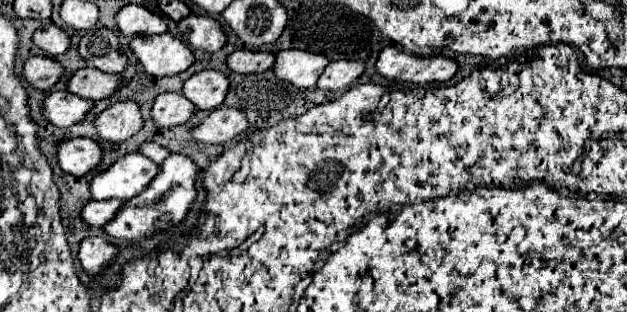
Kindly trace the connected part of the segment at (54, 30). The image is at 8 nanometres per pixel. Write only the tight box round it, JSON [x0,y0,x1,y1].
[33,23,69,57]

